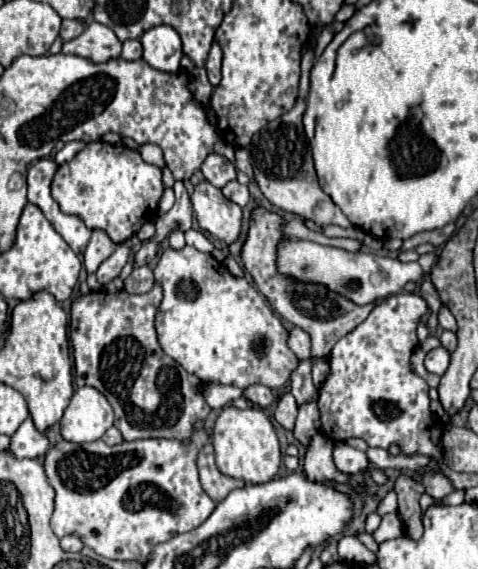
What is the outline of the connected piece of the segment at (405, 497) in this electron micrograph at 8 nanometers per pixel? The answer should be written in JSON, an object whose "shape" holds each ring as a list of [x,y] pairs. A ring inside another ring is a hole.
{"shape":[[[402,474],[394,484],[394,492],[398,494],[398,514],[404,522],[404,532],[408,538],[418,540],[422,536],[422,508],[418,500],[424,494],[424,486],[418,478]]]}

